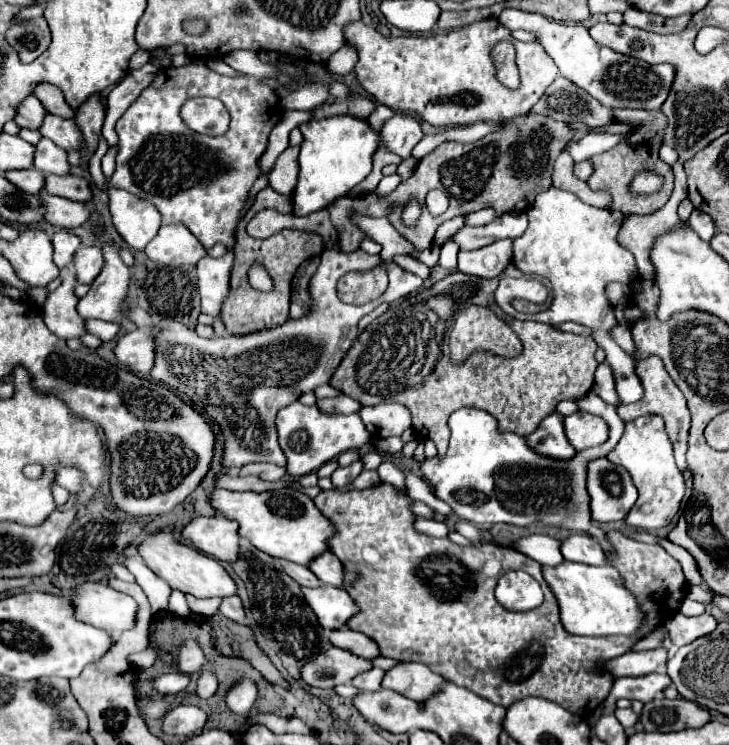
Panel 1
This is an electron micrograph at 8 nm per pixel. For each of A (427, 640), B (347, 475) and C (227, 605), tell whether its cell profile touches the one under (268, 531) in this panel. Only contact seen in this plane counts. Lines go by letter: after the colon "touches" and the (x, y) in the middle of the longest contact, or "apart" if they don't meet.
A: touches (328, 520)
B: apart
C: apart

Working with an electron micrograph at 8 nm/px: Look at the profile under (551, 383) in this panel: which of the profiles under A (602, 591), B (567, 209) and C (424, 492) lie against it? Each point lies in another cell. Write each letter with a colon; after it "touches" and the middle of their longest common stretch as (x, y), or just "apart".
A: apart
B: touches (541, 322)
C: apart

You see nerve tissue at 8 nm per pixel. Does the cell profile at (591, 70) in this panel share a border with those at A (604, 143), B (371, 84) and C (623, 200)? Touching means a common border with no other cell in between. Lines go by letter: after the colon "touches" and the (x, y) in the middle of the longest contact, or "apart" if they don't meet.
A: apart
B: touches (548, 56)
C: touches (636, 108)

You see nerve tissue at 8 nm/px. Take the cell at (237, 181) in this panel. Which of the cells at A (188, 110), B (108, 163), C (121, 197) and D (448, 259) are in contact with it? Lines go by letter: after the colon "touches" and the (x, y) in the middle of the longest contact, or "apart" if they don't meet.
A: touches (201, 133)
B: touches (115, 162)
C: touches (142, 198)
D: apart

